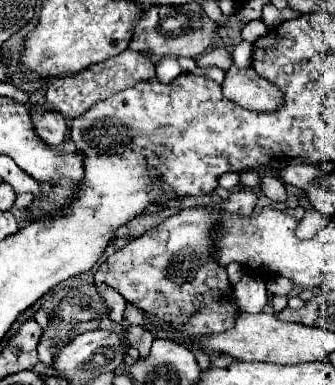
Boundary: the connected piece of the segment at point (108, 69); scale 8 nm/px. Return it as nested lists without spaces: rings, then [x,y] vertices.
[[[125,50],[113,58],[107,58],[103,62],[97,62],[97,64],[85,68],[85,72],[51,80],[47,94],[45,94],[45,108],[49,108],[49,104],[51,104],[51,108],[61,112],[63,116],[77,118],[95,102],[101,102],[101,100],[113,96],[115,92],[127,90],[129,86],[135,86],[141,80],[151,80],[153,76],[155,76],[155,64],[147,54],[141,54],[135,50]]]

